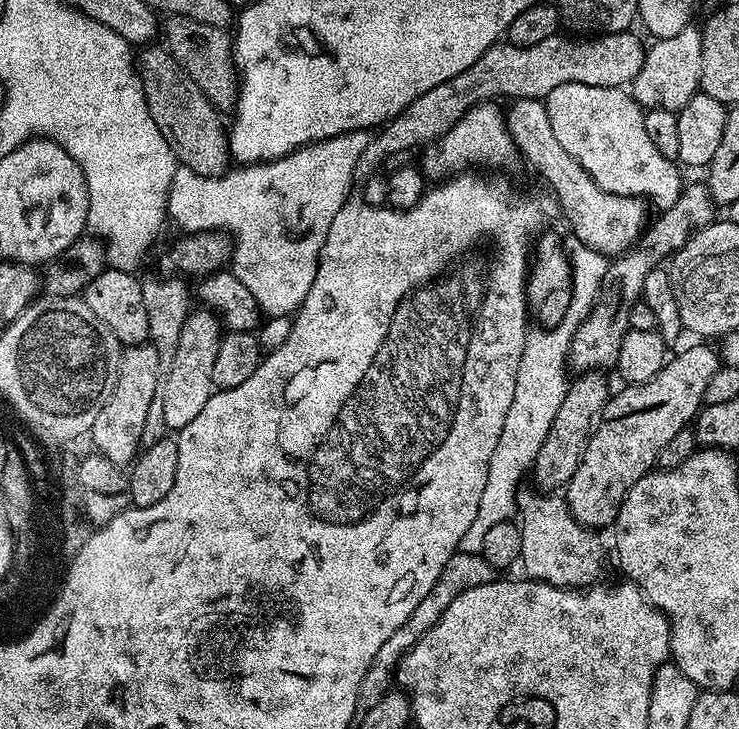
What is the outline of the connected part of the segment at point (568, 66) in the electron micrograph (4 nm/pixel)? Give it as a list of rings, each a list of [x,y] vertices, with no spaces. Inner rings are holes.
[[[635,31],[601,33],[599,36],[588,36],[584,39],[564,37],[557,34],[546,38],[545,41],[536,42],[533,46],[518,46],[507,40],[496,41],[489,50],[486,50],[470,69],[464,70],[455,78],[428,90],[420,95],[403,111],[402,114],[381,127],[367,142],[365,150],[362,150],[354,166],[354,178],[352,185],[356,188],[363,186],[370,178],[381,173],[382,164],[394,154],[410,150],[426,142],[439,141],[441,136],[449,132],[460,120],[462,114],[473,107],[476,103],[500,98],[496,96],[508,96],[507,99],[545,99],[550,90],[560,85],[568,85],[570,82],[578,82],[586,86],[602,86],[603,88],[618,88],[629,85],[642,68],[647,52],[645,44],[634,34]]]

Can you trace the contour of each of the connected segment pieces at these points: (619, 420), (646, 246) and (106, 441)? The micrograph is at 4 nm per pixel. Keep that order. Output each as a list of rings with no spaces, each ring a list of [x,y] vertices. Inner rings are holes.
[[[692,342],[689,348],[673,355],[662,371],[650,382],[621,387],[621,392],[609,395],[602,419],[592,430],[582,462],[574,470],[566,489],[570,514],[580,524],[593,530],[615,525],[626,494],[646,473],[657,467],[662,448],[683,428],[695,421],[704,404],[704,391],[722,367],[720,353],[708,342]]]
[[[685,183],[680,196],[670,207],[659,213],[656,221],[627,252],[615,257],[606,270],[606,278],[600,287],[600,299],[590,310],[590,314],[578,326],[568,347],[568,366],[573,373],[583,374],[597,370],[608,370],[615,365],[622,338],[630,330],[628,315],[633,304],[644,295],[646,274],[661,267],[699,228],[705,228],[717,219],[718,205],[710,194],[707,183]],[[652,228],[652,229],[651,229]],[[665,259],[665,260],[664,260]]]
[[[151,342],[125,347],[120,354],[117,380],[108,395],[108,401],[98,410],[98,418],[90,433],[92,445],[100,455],[110,458],[110,462],[128,466],[135,461],[141,451],[140,439],[149,413],[150,402],[155,396],[155,387],[162,383],[162,369],[159,366],[158,350]]]

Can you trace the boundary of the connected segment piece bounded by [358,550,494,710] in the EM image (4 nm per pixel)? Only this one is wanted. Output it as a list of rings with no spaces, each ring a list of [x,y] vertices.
[[[457,550],[450,558],[450,562],[446,562],[440,581],[430,590],[430,594],[426,594],[426,598],[422,598],[422,602],[418,602],[418,606],[414,606],[414,614],[410,614],[410,618],[406,618],[406,622],[402,622],[402,626],[398,626],[398,630],[394,630],[394,634],[386,638],[386,642],[382,642],[382,650],[378,650],[370,670],[366,670],[366,678],[362,678],[358,697],[359,707],[364,710],[372,708],[380,701],[384,693],[389,691],[394,680],[396,665],[418,642],[418,638],[422,638],[422,634],[426,634],[438,622],[438,618],[446,614],[446,606],[450,606],[450,602],[454,602],[458,594],[479,584],[489,584],[493,578],[494,570],[490,562],[486,562],[484,556],[478,552]]]

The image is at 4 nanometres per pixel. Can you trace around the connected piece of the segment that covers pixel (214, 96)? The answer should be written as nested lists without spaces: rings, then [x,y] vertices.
[[[169,15],[163,21],[162,36],[165,36],[166,47],[172,56],[194,78],[198,90],[206,94],[208,101],[217,110],[235,109],[238,95],[238,69],[234,55],[234,40],[228,28],[206,26],[206,22],[194,22],[194,18]]]

